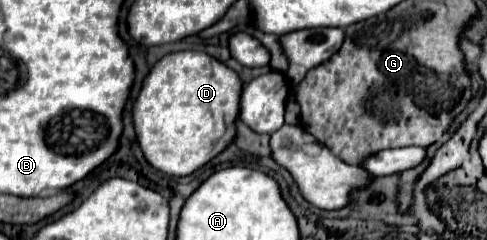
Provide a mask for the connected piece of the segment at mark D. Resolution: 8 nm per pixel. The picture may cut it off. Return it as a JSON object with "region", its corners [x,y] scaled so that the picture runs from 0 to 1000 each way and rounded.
{"region":[[[411,213],[345,221],[292,338],[271,438],[279,596],[296,663],[341,729],[390,729],[444,654],[480,571],[497,346],[489,313]]]}

